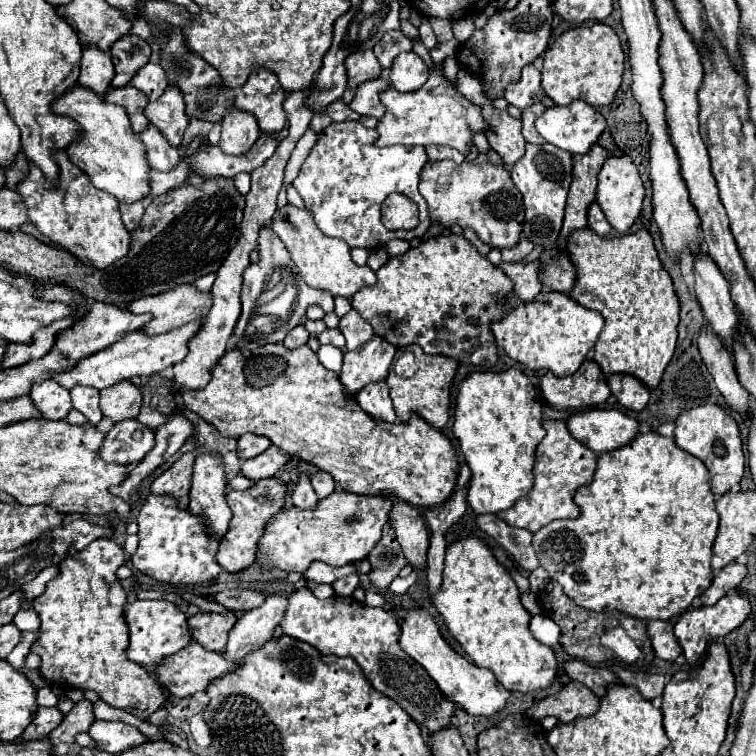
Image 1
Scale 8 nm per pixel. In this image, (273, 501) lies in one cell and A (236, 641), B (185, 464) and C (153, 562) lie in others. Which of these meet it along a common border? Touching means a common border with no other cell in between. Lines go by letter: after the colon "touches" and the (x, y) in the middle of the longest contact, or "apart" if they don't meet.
A: apart
B: apart
C: touches (217, 553)

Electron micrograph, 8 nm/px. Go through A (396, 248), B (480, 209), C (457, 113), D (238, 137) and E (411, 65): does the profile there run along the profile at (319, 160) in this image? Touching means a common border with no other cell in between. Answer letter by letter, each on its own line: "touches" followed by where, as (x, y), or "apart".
A: touches (397, 238)
B: touches (421, 194)
C: touches (393, 144)
D: apart
E: apart

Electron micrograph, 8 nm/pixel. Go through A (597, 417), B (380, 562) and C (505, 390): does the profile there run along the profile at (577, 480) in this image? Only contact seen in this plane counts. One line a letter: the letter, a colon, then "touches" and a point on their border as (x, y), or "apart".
A: touches (579, 440)
B: apart
C: touches (532, 471)

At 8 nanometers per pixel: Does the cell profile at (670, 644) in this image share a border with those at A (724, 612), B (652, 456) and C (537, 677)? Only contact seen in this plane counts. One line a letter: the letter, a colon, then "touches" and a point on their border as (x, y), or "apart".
A: touches (677, 639)
B: touches (657, 618)
C: apart

